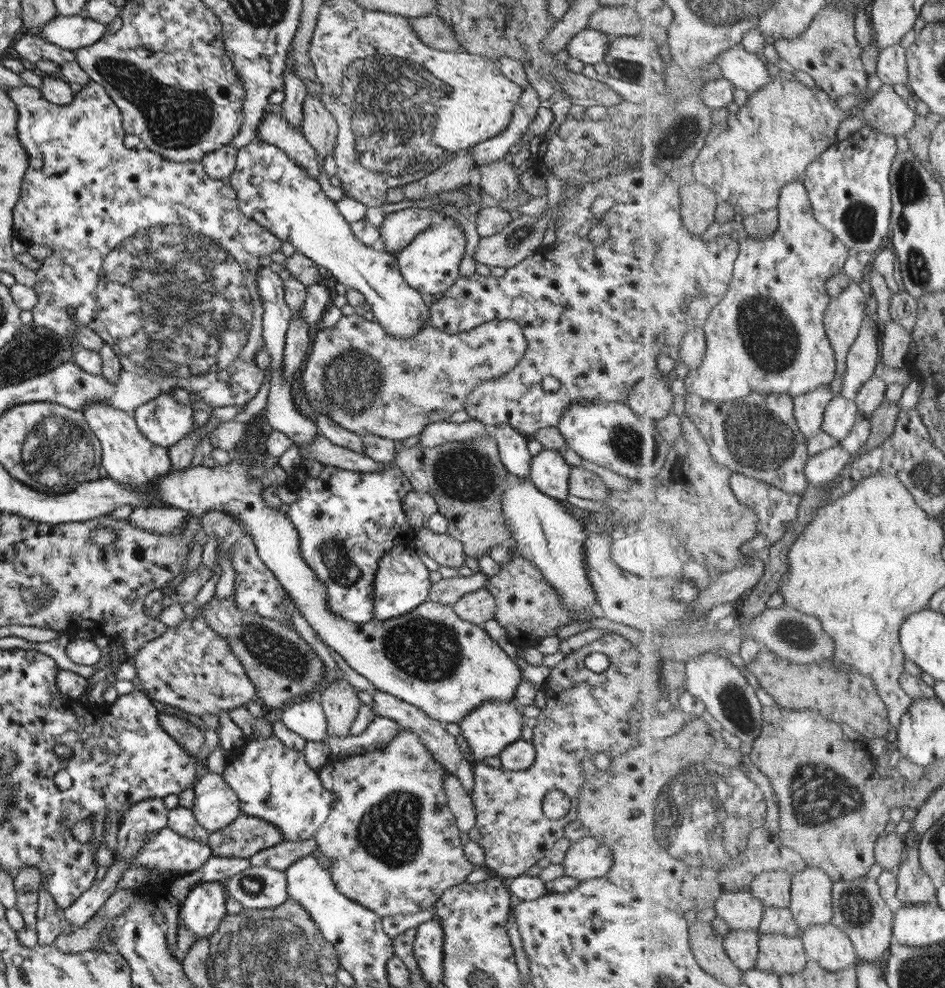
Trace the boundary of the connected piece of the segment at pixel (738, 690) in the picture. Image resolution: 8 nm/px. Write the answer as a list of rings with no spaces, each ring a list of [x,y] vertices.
[[[715,652],[707,655],[701,655],[697,658],[689,659],[685,662],[687,665],[687,691],[691,696],[695,696],[702,700],[705,709],[721,724],[722,728],[735,736],[746,744],[753,744],[757,738],[761,736],[764,729],[764,712],[755,688],[749,686],[747,678],[741,676],[739,668],[732,664],[732,661],[721,656],[715,656]]]

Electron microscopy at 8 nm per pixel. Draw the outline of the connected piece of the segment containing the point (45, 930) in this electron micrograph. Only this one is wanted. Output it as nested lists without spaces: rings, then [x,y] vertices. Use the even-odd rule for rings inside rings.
[[[40,877],[40,888],[36,900],[36,921],[33,924],[36,930],[37,948],[52,944],[60,935],[63,924],[61,910],[57,910],[56,902],[51,895],[47,894],[45,885],[47,885],[47,879]]]

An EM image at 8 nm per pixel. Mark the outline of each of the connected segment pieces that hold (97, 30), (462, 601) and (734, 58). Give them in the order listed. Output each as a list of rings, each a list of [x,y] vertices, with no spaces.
[[[57,14],[49,23],[44,24],[38,35],[49,44],[73,52],[78,48],[93,46],[94,42],[103,36],[105,27],[105,24],[89,17],[80,17],[78,14]]]
[[[484,588],[460,596],[452,605],[454,614],[465,622],[482,626],[494,619],[494,598]]]
[[[741,45],[723,51],[717,59],[723,78],[747,93],[759,90],[774,78],[767,70],[768,61],[762,55],[751,54]]]

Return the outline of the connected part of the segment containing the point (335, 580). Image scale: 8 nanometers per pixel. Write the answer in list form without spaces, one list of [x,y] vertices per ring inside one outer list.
[[[326,464],[321,466],[323,470],[315,478],[304,472],[294,472],[292,489],[297,493],[297,498],[288,504],[285,514],[297,531],[299,550],[305,564],[325,586],[327,608],[331,614],[351,624],[365,624],[373,619],[374,574],[379,558],[395,543],[411,544],[415,534],[402,511],[402,498],[412,490],[412,486],[408,477],[396,466],[366,473]]]

